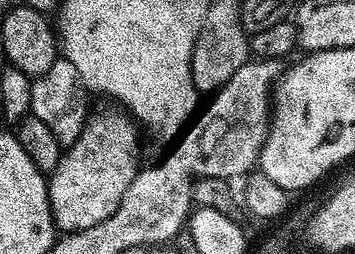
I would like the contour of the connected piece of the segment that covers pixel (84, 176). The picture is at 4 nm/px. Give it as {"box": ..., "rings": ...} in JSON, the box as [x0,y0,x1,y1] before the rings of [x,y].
{"box":[47,109,141,234],"rings":[[[114,109],[99,110],[96,114],[94,111],[83,125],[81,136],[64,149],[57,168],[50,171],[47,191],[56,231],[72,234],[93,228],[93,224],[101,224],[101,220],[109,220],[109,216],[117,212],[125,188],[133,184],[141,169],[136,123],[130,113]]]}

